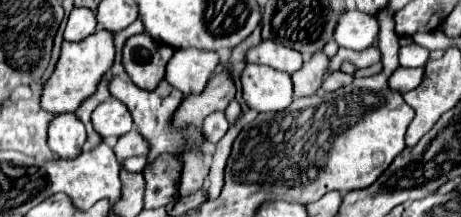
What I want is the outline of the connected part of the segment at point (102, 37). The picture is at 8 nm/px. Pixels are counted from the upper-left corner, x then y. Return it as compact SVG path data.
M98 30L88 38L84 38L82 42L64 42L56 70L44 84L42 108L54 114L66 114L66 112L74 114L74 110L78 110L78 106L86 98L90 98L90 94L94 94L102 76L112 68L114 58L116 58L114 32L108 30Z

